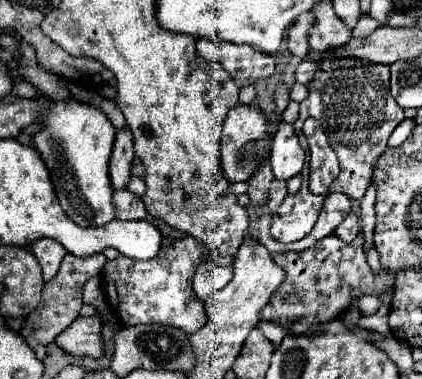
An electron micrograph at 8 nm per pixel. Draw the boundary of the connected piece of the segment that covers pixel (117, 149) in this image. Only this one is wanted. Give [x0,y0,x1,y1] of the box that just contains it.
[109,128,135,190]

